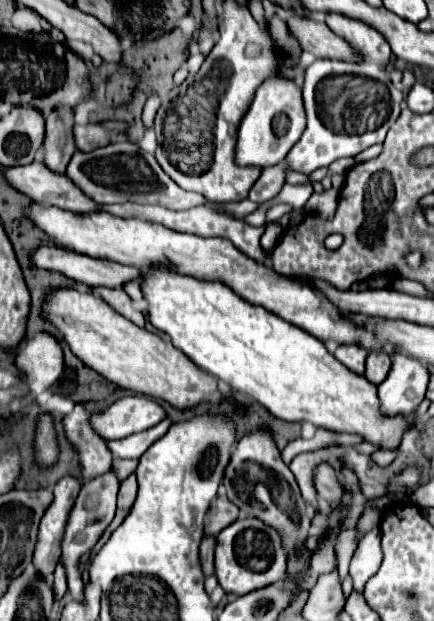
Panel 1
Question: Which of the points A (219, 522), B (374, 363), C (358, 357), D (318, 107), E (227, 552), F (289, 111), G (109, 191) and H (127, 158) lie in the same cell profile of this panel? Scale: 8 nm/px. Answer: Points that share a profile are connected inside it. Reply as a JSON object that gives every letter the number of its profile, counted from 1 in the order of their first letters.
{"A":1,"B":2,"C":3,"D":4,"E":5,"F":6,"G":7,"H":7}

